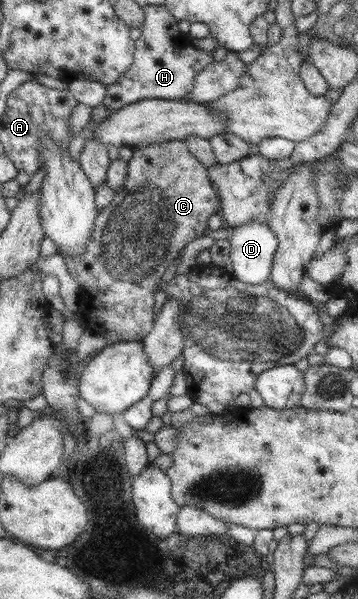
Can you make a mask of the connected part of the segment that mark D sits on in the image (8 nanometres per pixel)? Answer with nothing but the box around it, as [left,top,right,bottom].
[229,219,277,286]

